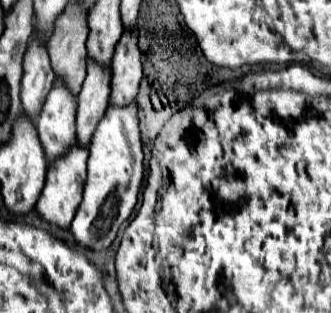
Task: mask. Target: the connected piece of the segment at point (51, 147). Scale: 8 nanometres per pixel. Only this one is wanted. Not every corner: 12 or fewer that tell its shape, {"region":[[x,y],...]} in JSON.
{"region":[[55,81],[37,119],[47,167],[73,143],[77,99]]}

